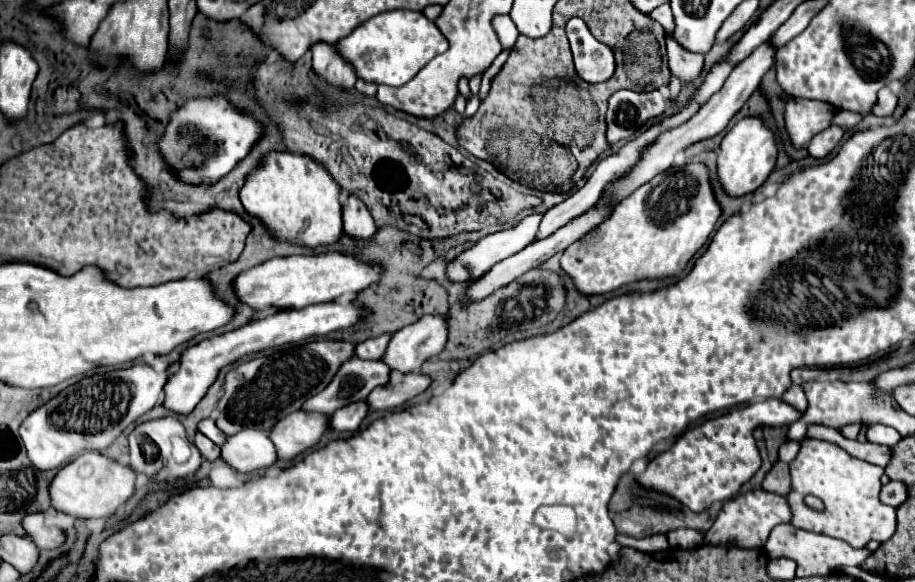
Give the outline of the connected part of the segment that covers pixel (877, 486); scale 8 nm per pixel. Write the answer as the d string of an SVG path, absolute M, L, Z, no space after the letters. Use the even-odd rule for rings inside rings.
M805 437L797 457L789 463L789 469L791 491L785 499L793 513L791 525L847 541L851 547L865 547L871 539L885 543L895 533L895 509L887 507L879 499L883 475L881 467L853 459L853 455L845 453L845 449L835 443ZM807 495L819 497L825 503L825 511L815 513L803 505L803 497Z

